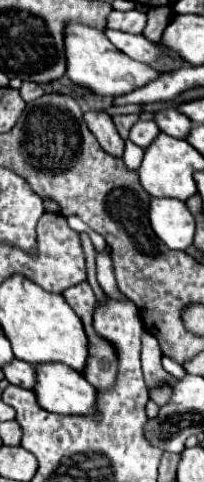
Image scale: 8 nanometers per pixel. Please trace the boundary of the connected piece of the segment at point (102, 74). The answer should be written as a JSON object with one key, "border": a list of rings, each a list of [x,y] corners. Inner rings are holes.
{"border":[[[69,25],[67,27],[65,51],[67,51],[67,77],[73,83],[91,89],[95,95],[109,95],[109,97],[127,95],[163,75],[163,73],[155,71],[153,67],[133,61],[131,57],[123,55],[117,47],[111,47],[105,33],[85,27],[85,25]]]}

